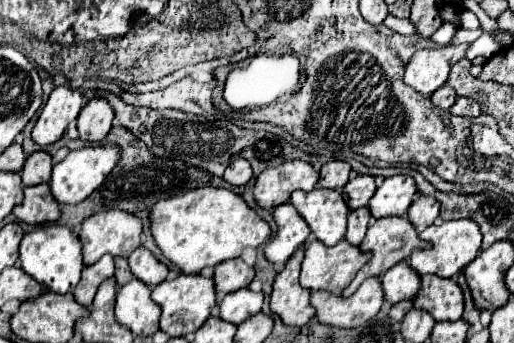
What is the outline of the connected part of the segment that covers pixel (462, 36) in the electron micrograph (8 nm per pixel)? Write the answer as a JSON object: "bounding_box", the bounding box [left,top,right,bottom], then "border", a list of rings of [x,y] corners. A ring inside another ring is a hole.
{"bounding_box":[452,28,482,44],"border":[[[460,28],[458,32],[456,32],[456,36],[454,36],[454,40],[452,40],[452,44],[462,44],[462,42],[474,42],[478,36],[481,36],[482,30],[464,30],[464,28]]]}

